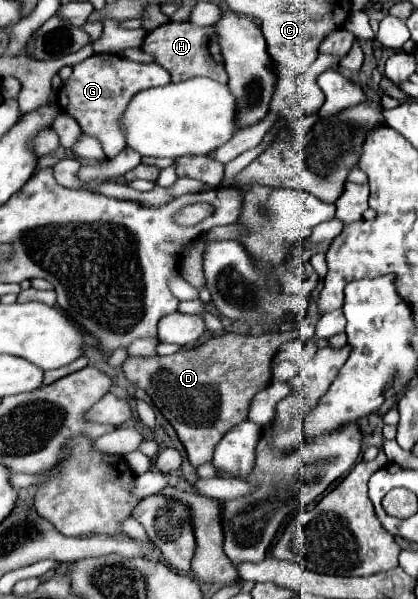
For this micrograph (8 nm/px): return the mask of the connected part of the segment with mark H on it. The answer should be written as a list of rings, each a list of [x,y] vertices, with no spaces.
[[[167,22],[145,36],[141,50],[151,54],[155,62],[171,74],[174,83],[193,76],[207,76],[221,84],[227,84],[227,72],[217,42],[217,32],[213,26],[197,26],[193,22]]]

